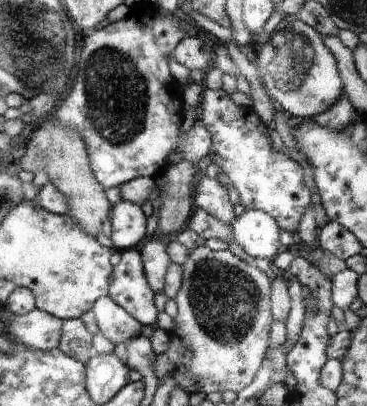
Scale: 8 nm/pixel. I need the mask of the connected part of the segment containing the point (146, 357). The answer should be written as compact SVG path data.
M139 334L133 338L127 338L125 342L119 339L119 344L114 346L114 353L123 359L131 370L137 370L143 376L145 386L147 386L147 378L153 378L153 382L155 382L153 388L157 388L158 380L151 368L156 354L153 352L149 338Z

